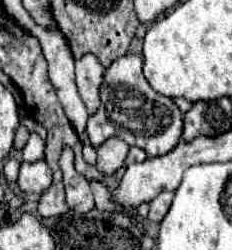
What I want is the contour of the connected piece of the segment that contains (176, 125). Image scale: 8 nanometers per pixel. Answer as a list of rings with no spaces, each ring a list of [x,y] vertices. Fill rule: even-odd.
[[[128,53],[106,69],[106,81],[102,83],[102,105],[98,113],[88,119],[86,131],[94,147],[106,141],[106,137],[118,135],[128,145],[138,145],[144,149],[150,157],[160,157],[178,145],[182,137],[182,113],[170,97],[156,93],[148,85],[142,73],[142,59]]]

